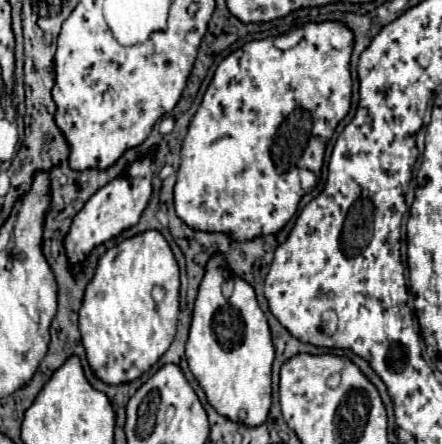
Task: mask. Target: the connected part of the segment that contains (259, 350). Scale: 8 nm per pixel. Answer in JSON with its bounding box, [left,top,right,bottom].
[185,254,275,426]

